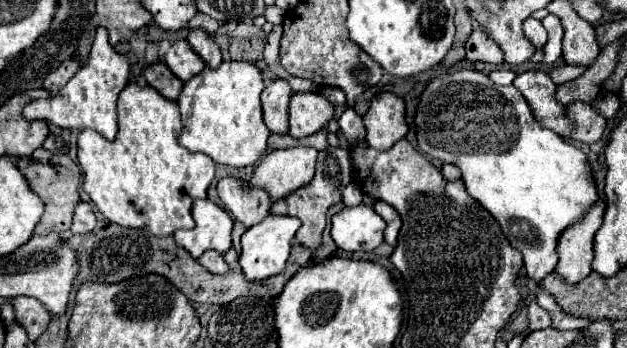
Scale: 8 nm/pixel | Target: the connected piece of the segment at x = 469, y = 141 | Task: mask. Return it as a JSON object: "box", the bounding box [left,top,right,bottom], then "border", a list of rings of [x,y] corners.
{"box":[414,70,598,330],"border":[[[456,70],[432,78],[426,84],[424,92],[420,94],[420,102],[414,114],[414,124],[416,124],[418,148],[424,154],[428,154],[432,160],[458,166],[468,194],[476,198],[494,216],[508,242],[522,252],[528,278],[538,282],[538,304],[550,312],[552,326],[560,330],[586,328],[590,324],[588,320],[578,320],[568,316],[554,302],[554,298],[540,288],[540,280],[546,274],[550,274],[558,262],[556,240],[560,232],[564,232],[570,224],[574,224],[598,200],[596,188],[592,184],[592,176],[588,178],[590,164],[584,152],[564,142],[564,138],[560,138],[556,132],[542,128],[534,120],[526,100],[520,96],[520,92],[514,86],[498,86],[486,74],[476,70]]]}

